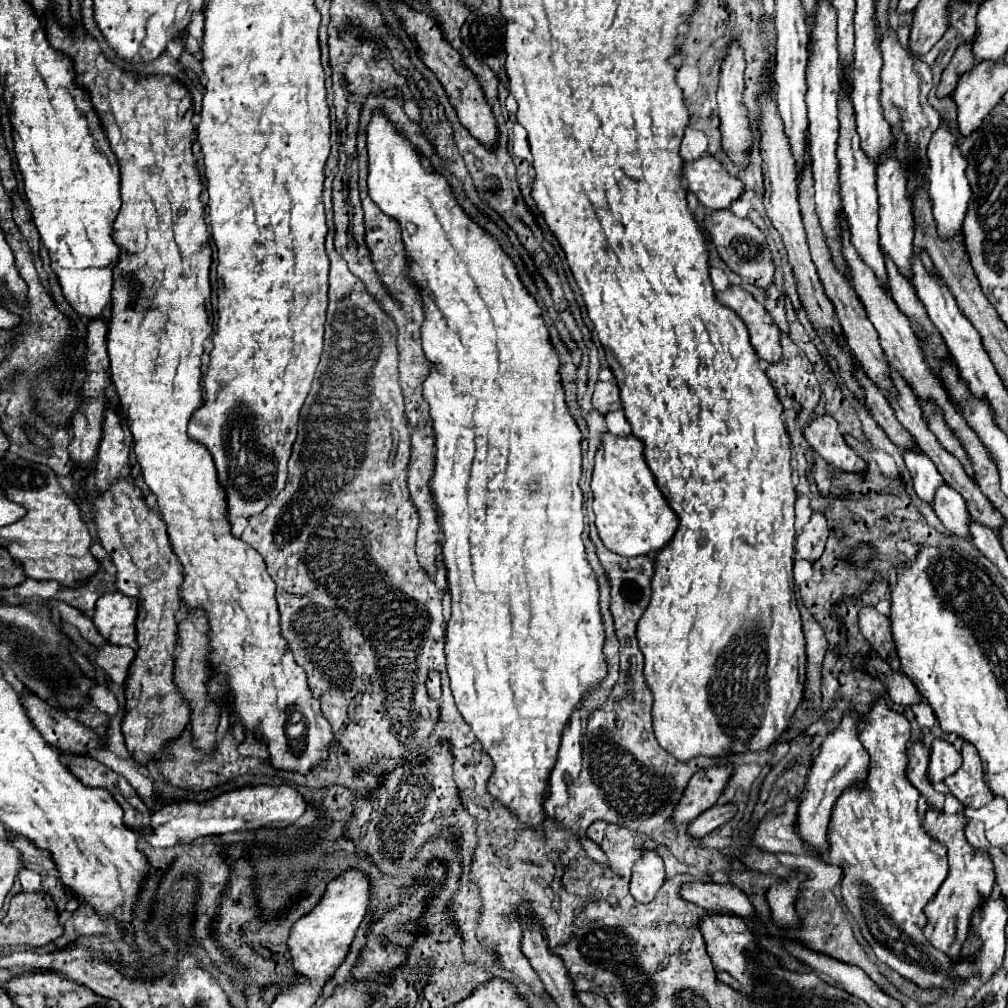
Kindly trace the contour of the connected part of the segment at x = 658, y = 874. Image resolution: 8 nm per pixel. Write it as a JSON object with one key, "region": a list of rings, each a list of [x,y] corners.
{"region":[[[643,849],[643,853],[643,859],[633,865],[629,891],[635,901],[649,903],[655,897],[657,889],[663,885],[665,867],[655,849]]]}

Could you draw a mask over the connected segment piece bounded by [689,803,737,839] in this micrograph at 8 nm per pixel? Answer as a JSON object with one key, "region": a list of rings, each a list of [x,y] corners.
{"region":[[[725,803],[725,805],[715,805],[711,809],[707,809],[705,813],[701,813],[689,827],[689,833],[693,833],[693,837],[703,839],[707,833],[715,831],[717,827],[721,827],[723,823],[731,821],[737,813],[737,805],[733,803]]]}

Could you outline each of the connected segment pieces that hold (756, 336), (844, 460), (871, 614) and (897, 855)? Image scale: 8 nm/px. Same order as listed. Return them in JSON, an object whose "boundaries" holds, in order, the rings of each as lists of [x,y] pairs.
{"boundaries":[[[[731,285],[727,291],[717,293],[717,299],[721,299],[721,305],[737,311],[737,315],[745,321],[751,335],[751,345],[759,359],[767,363],[781,361],[781,331],[767,309],[759,301],[755,301],[749,291]]],[[[819,415],[803,427],[807,443],[833,467],[863,473],[865,461],[845,443],[837,421],[831,415]]],[[[861,607],[859,609],[859,627],[863,637],[871,643],[873,651],[889,661],[895,657],[895,645],[891,637],[891,625],[885,615],[881,615],[875,607]]],[[[879,701],[871,707],[871,711],[865,715],[865,723],[861,727],[859,739],[865,747],[865,751],[871,757],[871,767],[869,767],[869,777],[865,781],[863,789],[847,789],[835,809],[833,809],[833,819],[831,819],[831,831],[829,831],[829,851],[823,855],[813,853],[799,837],[797,837],[797,829],[795,829],[795,813],[797,813],[797,799],[795,801],[787,801],[783,807],[777,807],[773,811],[769,811],[759,825],[755,827],[753,835],[751,835],[751,843],[765,851],[765,853],[807,853],[823,863],[831,863],[831,865],[839,865],[843,867],[843,881],[841,881],[841,893],[845,899],[847,909],[853,913],[855,921],[859,923],[859,929],[863,933],[863,937],[867,939],[867,943],[871,945],[873,953],[877,955],[879,961],[887,963],[891,969],[895,969],[901,977],[905,977],[907,981],[915,983],[919,989],[957,989],[963,979],[953,975],[953,967],[959,961],[973,961],[973,957],[977,957],[979,949],[981,949],[981,941],[977,935],[973,935],[973,931],[969,931],[963,947],[961,947],[961,955],[959,959],[947,957],[943,951],[935,949],[923,935],[923,927],[927,925],[927,917],[923,913],[925,905],[935,897],[937,889],[941,887],[941,881],[945,879],[945,871],[947,871],[947,849],[945,845],[937,843],[931,835],[927,835],[923,821],[917,815],[917,799],[919,799],[919,791],[909,783],[909,779],[905,777],[905,767],[907,767],[907,743],[909,743],[909,721],[891,711],[885,701]]]]}

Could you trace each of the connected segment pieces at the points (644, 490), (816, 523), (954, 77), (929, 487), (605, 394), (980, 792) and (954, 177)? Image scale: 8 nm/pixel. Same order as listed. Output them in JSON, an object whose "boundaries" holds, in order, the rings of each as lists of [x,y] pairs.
{"boundaries":[[[[605,433],[595,455],[591,489],[595,527],[609,551],[621,557],[639,557],[651,551],[661,551],[673,539],[679,519],[657,489],[655,477],[645,465],[643,445],[633,435],[621,439]]],[[[813,513],[809,523],[803,525],[801,535],[797,537],[797,557],[815,563],[825,549],[827,535],[829,535],[829,527],[825,517],[821,517],[821,513]]],[[[963,43],[959,45],[959,49],[955,51],[949,67],[945,69],[943,77],[941,77],[941,83],[937,87],[937,95],[939,97],[945,97],[945,95],[951,95],[957,87],[957,81],[963,73],[967,73],[971,67],[975,65],[975,57],[973,57],[973,43]]],[[[907,449],[905,451],[905,465],[913,477],[913,485],[915,485],[917,495],[923,501],[933,503],[933,493],[935,493],[937,485],[943,483],[933,461],[929,461],[929,457],[925,457],[925,453],[921,453],[917,449]]],[[[599,381],[595,385],[595,393],[593,393],[593,407],[599,413],[609,413],[609,411],[617,411],[621,409],[621,399],[619,399],[619,387],[615,381]]],[[[963,743],[961,755],[963,755],[963,765],[953,775],[945,777],[945,785],[961,801],[961,805],[979,809],[989,801],[993,801],[995,795],[983,783],[981,759],[977,757],[977,751],[973,749],[973,745]]],[[[941,121],[941,127],[933,133],[927,147],[927,159],[929,159],[929,183],[931,183],[929,193],[933,201],[933,215],[937,221],[937,229],[943,239],[953,239],[957,233],[961,233],[961,225],[971,199],[971,189],[965,177],[967,161],[959,151],[957,137],[949,131],[949,123]]]]}

